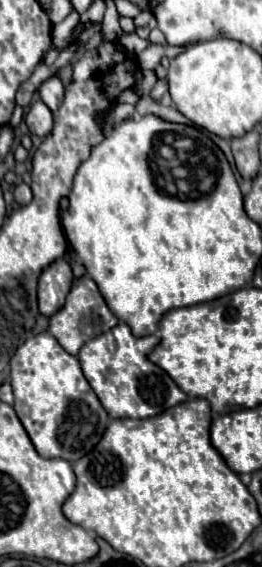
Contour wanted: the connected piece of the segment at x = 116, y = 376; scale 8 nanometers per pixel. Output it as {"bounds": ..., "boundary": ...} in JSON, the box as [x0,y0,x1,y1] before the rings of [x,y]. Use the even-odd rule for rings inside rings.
{"bounds":[77,322,187,418],"boundary":[[[119,322],[115,332],[105,332],[81,348],[77,358],[83,374],[111,418],[149,418],[187,400],[187,394],[171,380],[171,376],[147,360],[147,354],[159,340],[159,334],[133,336],[131,328],[125,322]]]}

